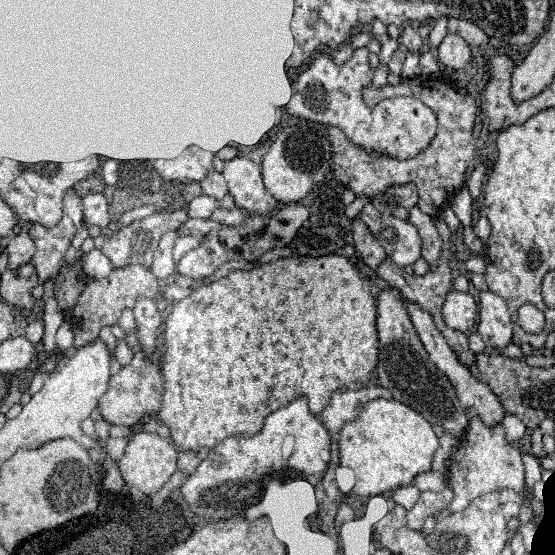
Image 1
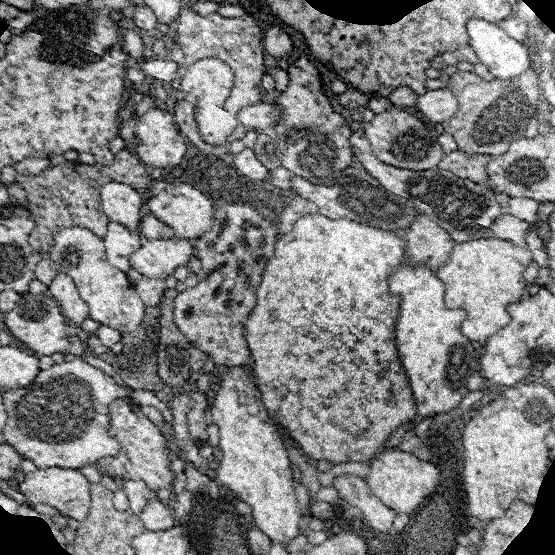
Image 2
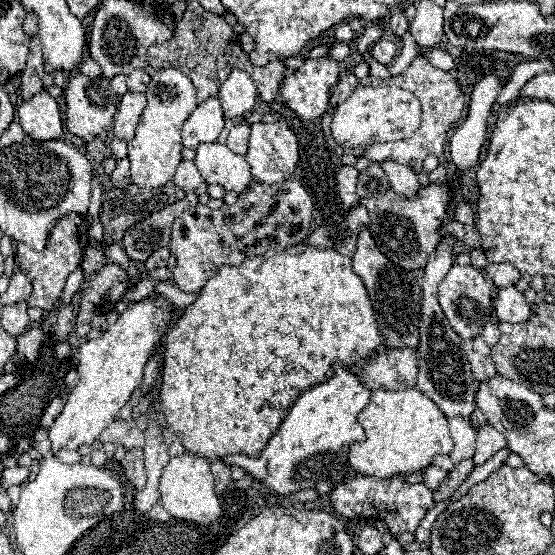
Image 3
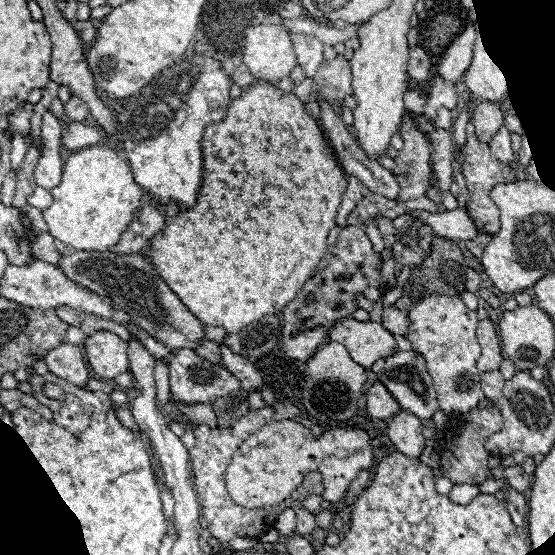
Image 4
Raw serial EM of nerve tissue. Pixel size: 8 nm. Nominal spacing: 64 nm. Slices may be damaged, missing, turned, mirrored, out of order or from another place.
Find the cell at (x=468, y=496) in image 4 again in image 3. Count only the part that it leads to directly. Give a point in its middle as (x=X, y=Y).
(x=212, y=3)

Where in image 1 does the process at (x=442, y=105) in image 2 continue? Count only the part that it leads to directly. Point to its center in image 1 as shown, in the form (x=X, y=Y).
(x=494, y=324)

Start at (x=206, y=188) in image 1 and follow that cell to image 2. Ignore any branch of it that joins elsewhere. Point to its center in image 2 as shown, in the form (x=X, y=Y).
(x=152, y=290)

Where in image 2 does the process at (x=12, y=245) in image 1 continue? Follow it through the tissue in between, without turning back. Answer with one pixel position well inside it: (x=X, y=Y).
(x=140, y=495)

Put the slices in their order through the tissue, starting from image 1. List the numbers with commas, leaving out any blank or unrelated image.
1, 4, 3, 2

